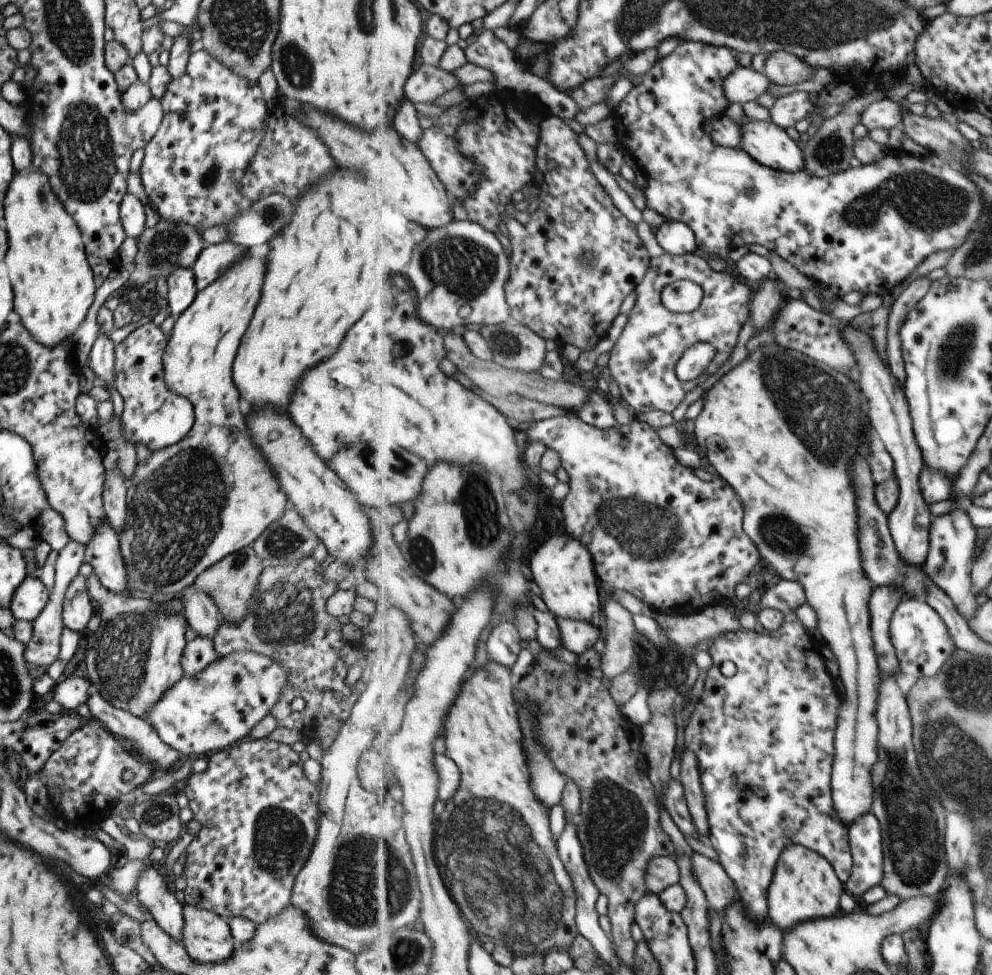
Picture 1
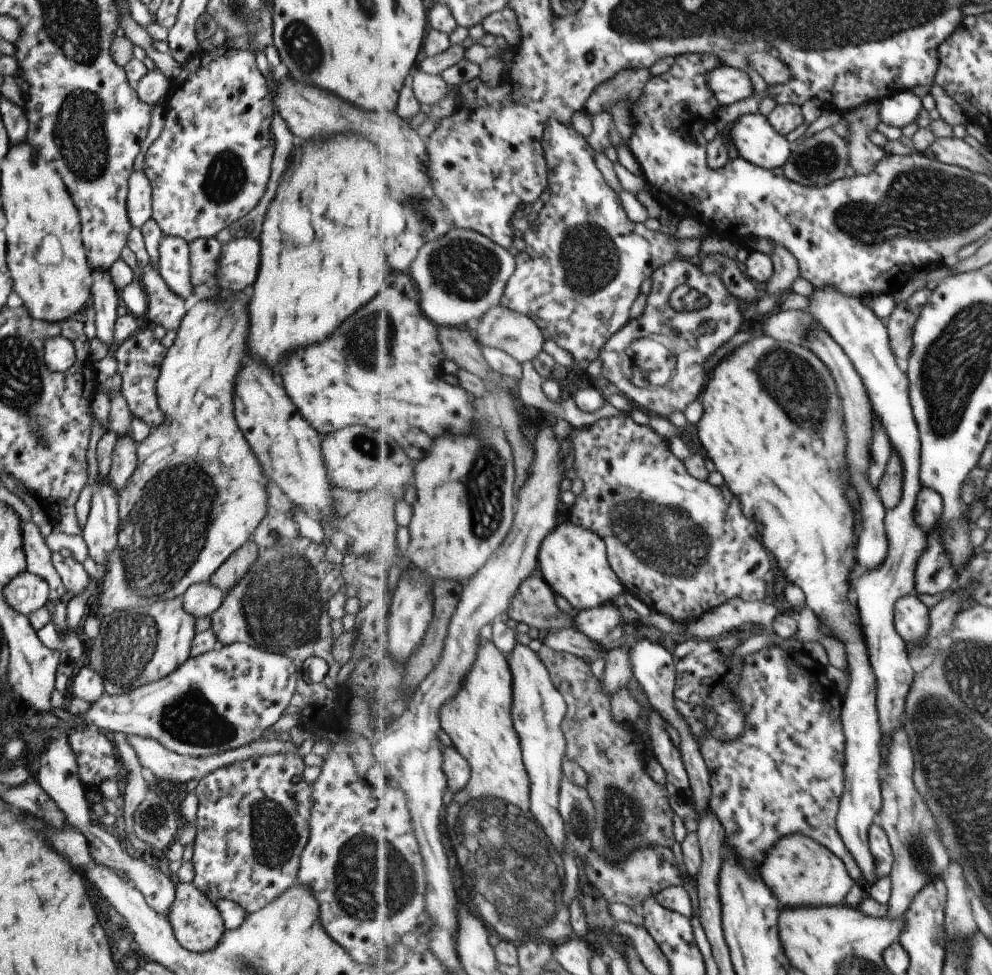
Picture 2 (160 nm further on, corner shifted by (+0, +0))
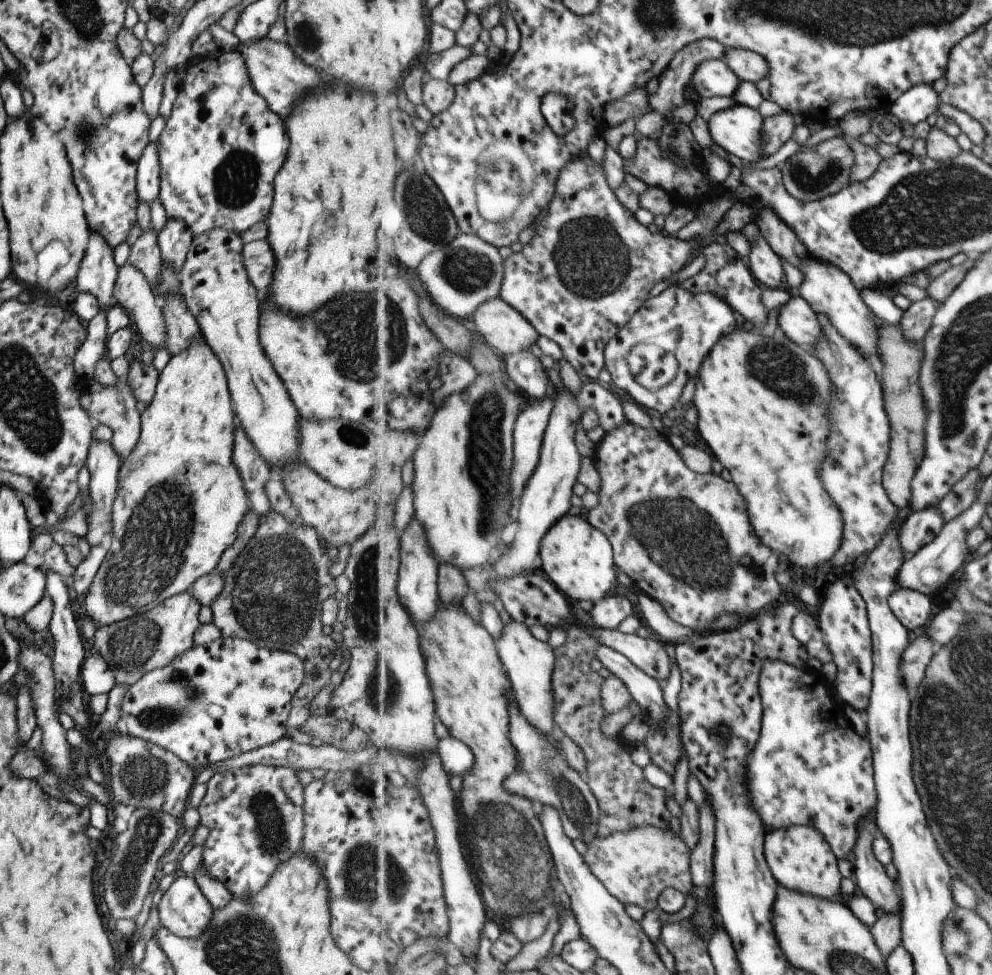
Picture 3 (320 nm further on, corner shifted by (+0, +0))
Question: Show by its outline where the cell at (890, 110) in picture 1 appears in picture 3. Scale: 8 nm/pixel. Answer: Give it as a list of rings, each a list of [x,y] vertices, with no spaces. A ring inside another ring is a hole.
[[[931,84],[917,85],[897,99],[889,110],[900,122],[919,124],[939,110],[940,94]]]

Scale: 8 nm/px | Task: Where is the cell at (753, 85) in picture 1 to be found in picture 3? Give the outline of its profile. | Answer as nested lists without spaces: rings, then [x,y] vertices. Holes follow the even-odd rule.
[[[725,58],[702,62],[690,76],[690,84],[700,96],[732,97],[741,84],[741,79],[731,70]]]

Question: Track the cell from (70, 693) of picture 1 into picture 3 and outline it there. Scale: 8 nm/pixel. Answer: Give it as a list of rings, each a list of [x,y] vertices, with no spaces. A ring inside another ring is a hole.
[[[99,653],[93,654],[82,662],[80,670],[82,690],[86,698],[107,694],[115,684],[114,674]]]

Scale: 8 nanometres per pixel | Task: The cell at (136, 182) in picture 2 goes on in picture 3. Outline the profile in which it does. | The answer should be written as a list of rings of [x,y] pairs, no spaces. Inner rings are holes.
[[[156,141],[148,142],[136,162],[136,193],[139,201],[150,204],[158,196],[159,167]]]

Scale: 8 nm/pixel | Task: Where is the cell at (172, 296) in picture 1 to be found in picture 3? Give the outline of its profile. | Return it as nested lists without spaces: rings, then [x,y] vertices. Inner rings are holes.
[[[167,217],[156,238],[161,262],[178,274],[192,238],[192,232],[181,220]]]

